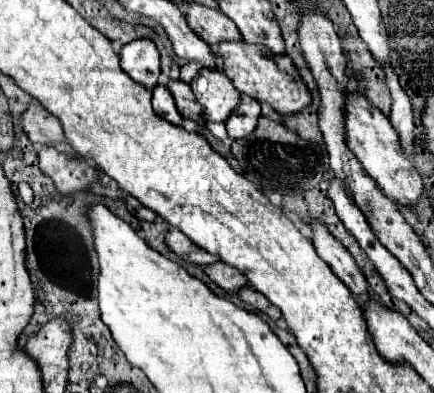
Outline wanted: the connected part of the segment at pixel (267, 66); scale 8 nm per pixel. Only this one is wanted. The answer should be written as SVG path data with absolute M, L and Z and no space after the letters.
M221 41L217 47L223 55L223 73L241 93L273 107L277 113L295 113L311 103L311 93L303 85L293 61L287 55L273 55L265 45L247 41Z

